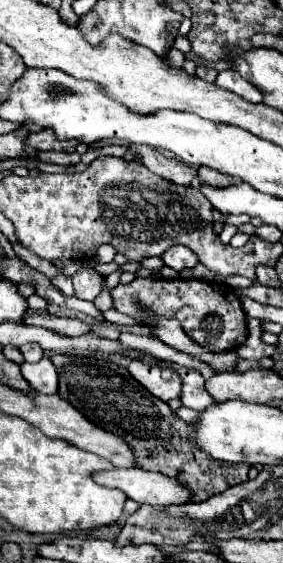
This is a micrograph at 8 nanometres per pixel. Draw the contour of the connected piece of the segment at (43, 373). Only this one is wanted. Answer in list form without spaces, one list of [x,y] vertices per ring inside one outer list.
[[[42,358],[36,364],[22,364],[22,376],[28,380],[32,390],[42,394],[56,394],[58,390],[58,374],[48,358]]]

